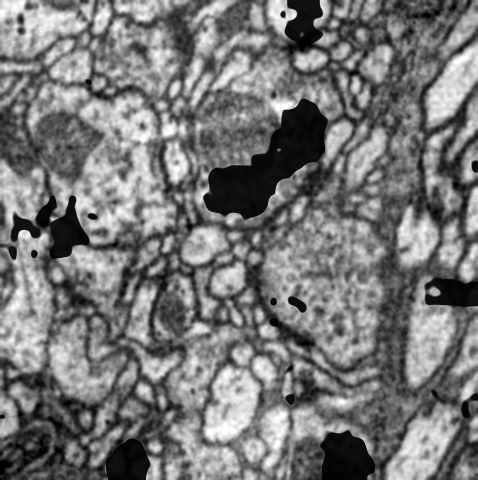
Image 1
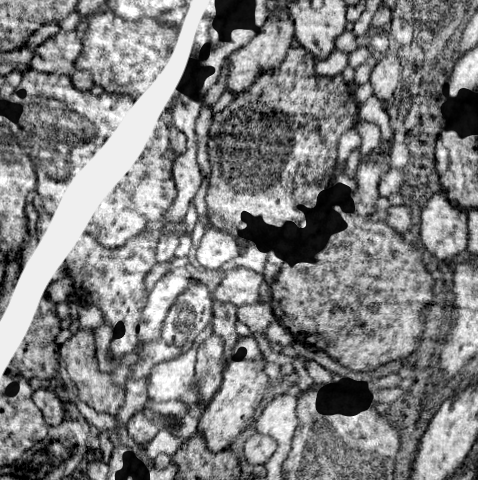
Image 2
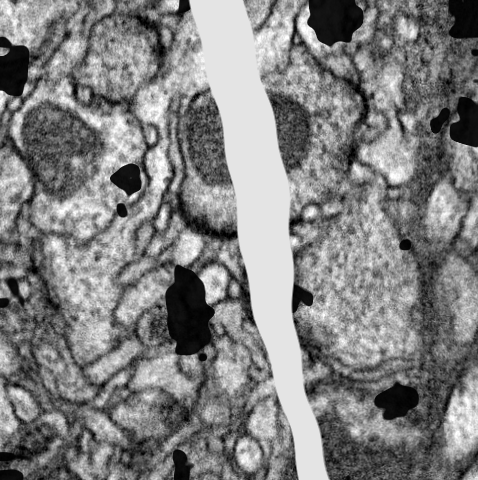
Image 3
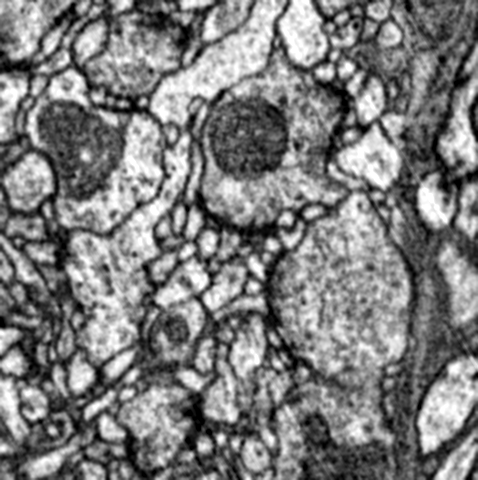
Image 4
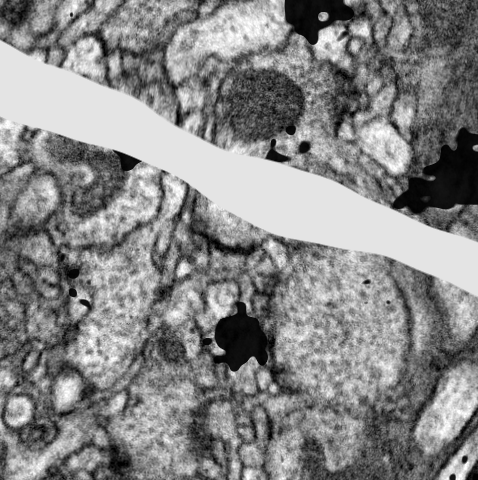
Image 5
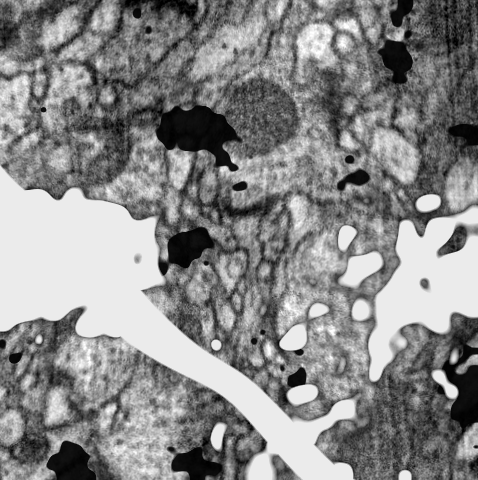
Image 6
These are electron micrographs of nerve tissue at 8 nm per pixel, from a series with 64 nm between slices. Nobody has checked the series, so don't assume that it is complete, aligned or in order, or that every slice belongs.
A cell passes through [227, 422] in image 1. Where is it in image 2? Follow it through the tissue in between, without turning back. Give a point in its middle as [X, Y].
[232, 408]

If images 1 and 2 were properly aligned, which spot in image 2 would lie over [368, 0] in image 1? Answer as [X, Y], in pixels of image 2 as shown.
[380, 2]

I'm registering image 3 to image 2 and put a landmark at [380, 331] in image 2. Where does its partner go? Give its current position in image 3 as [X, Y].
[372, 329]

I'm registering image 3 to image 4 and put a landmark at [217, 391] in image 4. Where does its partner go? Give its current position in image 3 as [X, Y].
[208, 392]

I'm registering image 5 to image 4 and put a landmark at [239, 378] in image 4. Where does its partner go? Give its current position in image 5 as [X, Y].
[237, 398]

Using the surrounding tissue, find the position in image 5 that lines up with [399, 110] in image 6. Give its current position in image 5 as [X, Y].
[396, 108]

